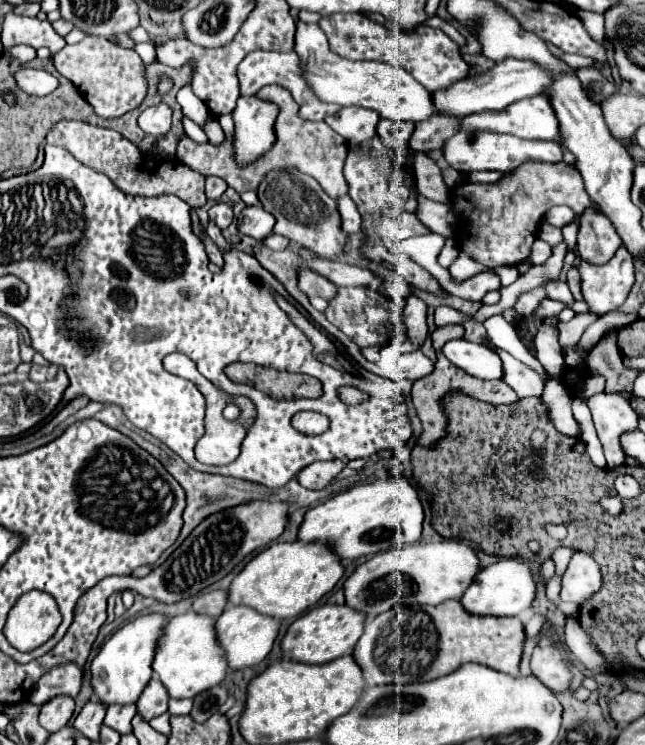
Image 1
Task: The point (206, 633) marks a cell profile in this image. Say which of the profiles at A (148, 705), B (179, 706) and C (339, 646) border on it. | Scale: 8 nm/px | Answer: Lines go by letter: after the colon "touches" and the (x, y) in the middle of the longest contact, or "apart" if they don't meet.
A: touches (163, 685)
B: touches (180, 698)
C: apart

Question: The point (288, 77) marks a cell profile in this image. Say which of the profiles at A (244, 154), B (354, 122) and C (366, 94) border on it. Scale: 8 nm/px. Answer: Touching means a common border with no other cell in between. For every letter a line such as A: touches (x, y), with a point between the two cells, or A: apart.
A: touches (247, 96)
B: touches (332, 114)
C: touches (309, 86)

